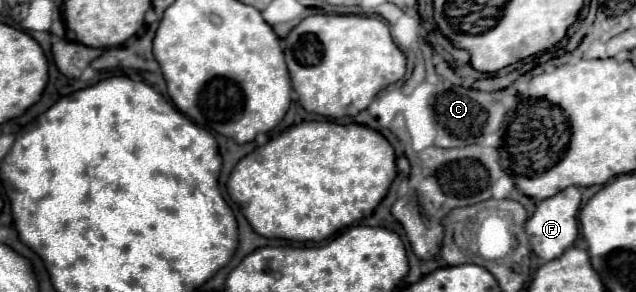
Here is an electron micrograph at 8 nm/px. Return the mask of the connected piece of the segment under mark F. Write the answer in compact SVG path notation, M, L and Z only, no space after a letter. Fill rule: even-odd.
M571 186L559 194L555 194L553 198L541 200L537 204L535 214L529 218L525 230L531 242L533 252L541 258L541 260L555 260L559 258L567 248L573 246L577 234L579 234L579 222L577 222L577 214L579 214L579 206L581 206L581 192L579 188Z

